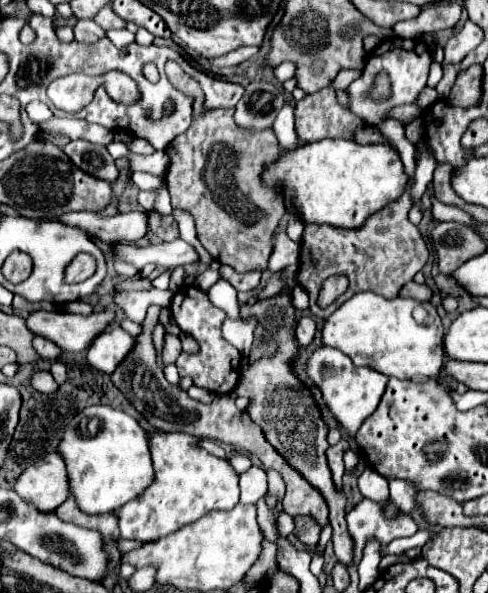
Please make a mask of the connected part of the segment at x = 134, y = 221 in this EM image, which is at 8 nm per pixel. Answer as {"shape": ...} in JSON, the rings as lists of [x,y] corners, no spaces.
{"shape":[[[70,212],[62,216],[64,224],[78,226],[90,236],[104,242],[138,242],[148,232],[146,212],[126,212],[116,216],[100,216],[94,212]]]}

